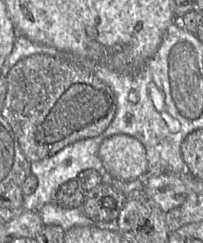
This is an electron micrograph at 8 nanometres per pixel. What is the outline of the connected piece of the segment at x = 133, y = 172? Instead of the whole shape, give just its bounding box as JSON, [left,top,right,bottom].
[99,134,148,181]

